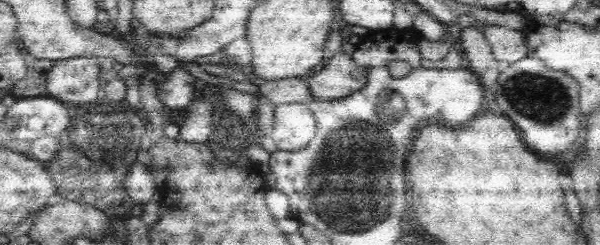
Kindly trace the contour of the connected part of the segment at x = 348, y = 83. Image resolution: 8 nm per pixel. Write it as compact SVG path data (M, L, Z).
M342 51L322 63L306 83L315 101L334 101L360 91L367 76L365 67L356 65L352 56Z

